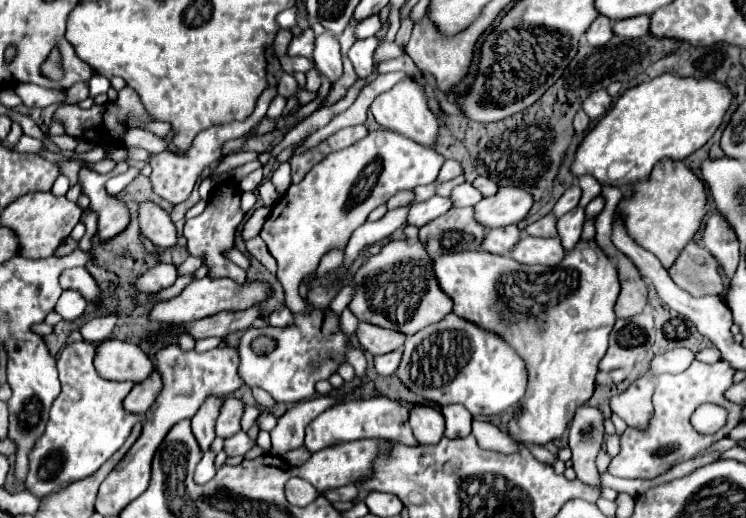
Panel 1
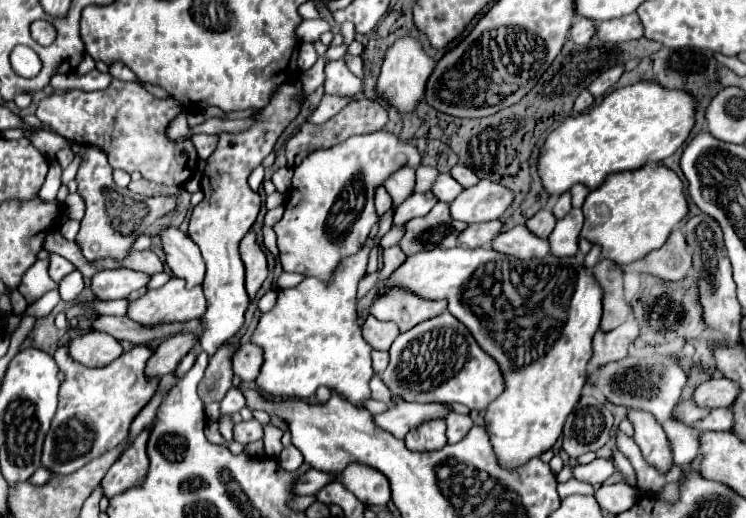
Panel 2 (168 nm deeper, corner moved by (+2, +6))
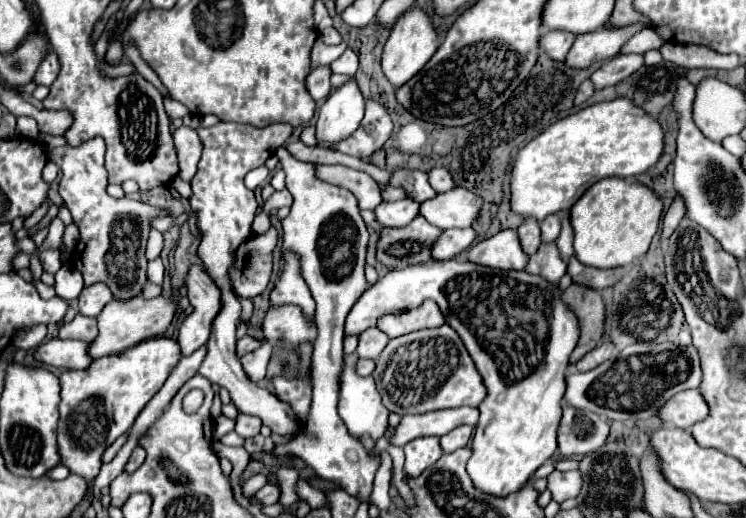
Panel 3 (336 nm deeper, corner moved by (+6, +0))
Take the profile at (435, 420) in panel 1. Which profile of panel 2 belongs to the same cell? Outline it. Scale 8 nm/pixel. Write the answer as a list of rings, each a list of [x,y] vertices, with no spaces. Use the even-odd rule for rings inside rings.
[[[430,420],[414,428],[406,436],[406,448],[414,452],[434,452],[446,446],[446,422]]]

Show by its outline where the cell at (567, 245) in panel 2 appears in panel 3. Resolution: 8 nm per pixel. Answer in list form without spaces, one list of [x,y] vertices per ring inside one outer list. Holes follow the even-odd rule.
[[[550,242],[550,244],[542,244],[538,248],[538,252],[530,256],[530,262],[526,266],[526,272],[542,274],[542,276],[546,276],[546,280],[558,282],[566,274],[566,268],[568,266],[562,260],[556,242]]]

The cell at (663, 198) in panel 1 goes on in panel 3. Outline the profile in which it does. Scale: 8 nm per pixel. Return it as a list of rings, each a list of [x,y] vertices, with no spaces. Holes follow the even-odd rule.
[[[598,180],[570,210],[576,258],[582,264],[594,268],[616,268],[632,264],[648,252],[650,242],[658,232],[662,210],[664,206],[660,196],[636,180]]]

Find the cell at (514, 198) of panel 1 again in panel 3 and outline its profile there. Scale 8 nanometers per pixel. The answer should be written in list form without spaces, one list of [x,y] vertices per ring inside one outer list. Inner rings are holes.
[[[454,188],[450,192],[438,194],[432,200],[422,202],[422,216],[430,220],[430,224],[438,228],[470,228],[480,216],[484,200],[466,190],[466,188]]]

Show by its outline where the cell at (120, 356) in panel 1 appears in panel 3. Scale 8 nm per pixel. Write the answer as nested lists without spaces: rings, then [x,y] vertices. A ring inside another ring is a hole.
[[[58,338],[58,340],[48,340],[40,344],[34,356],[48,366],[58,366],[68,370],[86,370],[94,362],[88,348],[90,348],[90,342]]]

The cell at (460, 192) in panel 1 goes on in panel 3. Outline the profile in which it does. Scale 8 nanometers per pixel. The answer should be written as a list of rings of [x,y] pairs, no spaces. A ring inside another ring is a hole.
[[[396,170],[392,174],[390,184],[392,186],[404,186],[408,196],[414,198],[416,202],[430,200],[430,198],[438,196],[438,192],[428,182],[428,174],[422,170]]]

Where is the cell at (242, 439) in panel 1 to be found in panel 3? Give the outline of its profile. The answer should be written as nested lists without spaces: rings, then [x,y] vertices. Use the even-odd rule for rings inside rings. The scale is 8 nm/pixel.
[[[238,414],[238,418],[236,418],[236,432],[238,432],[242,438],[258,436],[258,434],[260,434],[260,426],[262,426],[262,422],[260,422],[256,416]]]

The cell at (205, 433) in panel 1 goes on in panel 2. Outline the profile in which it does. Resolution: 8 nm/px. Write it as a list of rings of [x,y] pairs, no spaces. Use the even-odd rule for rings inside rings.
[[[224,344],[212,358],[206,368],[206,374],[198,386],[198,394],[204,404],[220,402],[226,390],[232,386],[232,370],[230,370],[230,356],[238,350],[240,344]]]

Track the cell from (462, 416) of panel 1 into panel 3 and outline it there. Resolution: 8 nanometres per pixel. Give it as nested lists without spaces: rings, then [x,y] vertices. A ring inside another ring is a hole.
[[[458,426],[440,438],[440,446],[444,448],[444,452],[454,452],[458,448],[468,446],[470,436],[472,436],[472,426]]]

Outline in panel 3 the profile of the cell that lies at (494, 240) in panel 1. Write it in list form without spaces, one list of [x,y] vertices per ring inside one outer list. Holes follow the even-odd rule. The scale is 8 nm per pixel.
[[[474,228],[444,230],[442,238],[438,238],[438,244],[434,244],[434,248],[432,248],[432,258],[436,258],[436,260],[456,258],[458,254],[462,254],[464,250],[468,250],[472,246],[476,236],[478,234]]]

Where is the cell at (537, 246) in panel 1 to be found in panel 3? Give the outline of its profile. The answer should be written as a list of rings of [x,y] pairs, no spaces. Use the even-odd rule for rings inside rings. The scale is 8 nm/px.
[[[500,230],[492,238],[474,244],[468,254],[468,260],[474,260],[476,264],[506,270],[524,270],[528,258],[530,256],[522,250],[516,230]]]

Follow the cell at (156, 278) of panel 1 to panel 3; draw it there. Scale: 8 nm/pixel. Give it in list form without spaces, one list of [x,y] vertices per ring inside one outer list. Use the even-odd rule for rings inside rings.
[[[96,282],[92,286],[86,286],[80,292],[78,300],[80,300],[80,304],[78,304],[80,306],[80,314],[84,314],[84,316],[98,316],[102,312],[102,308],[110,300],[114,300],[114,296],[112,296],[112,290],[104,282]]]

